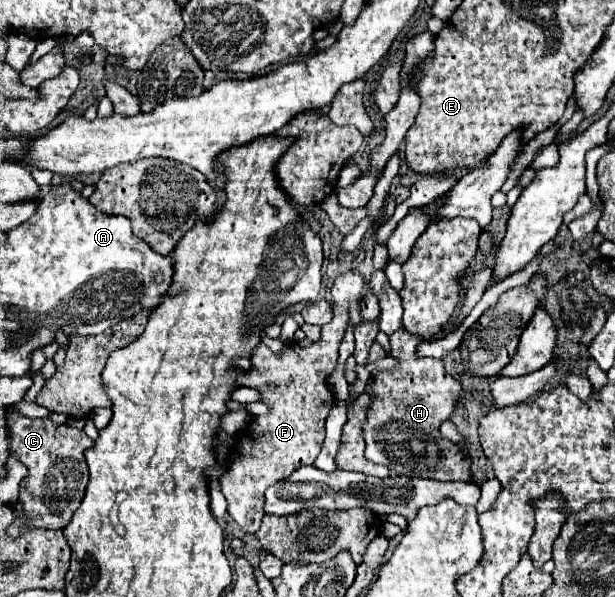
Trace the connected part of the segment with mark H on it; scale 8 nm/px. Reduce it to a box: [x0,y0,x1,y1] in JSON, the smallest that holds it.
[363,267,491,483]

